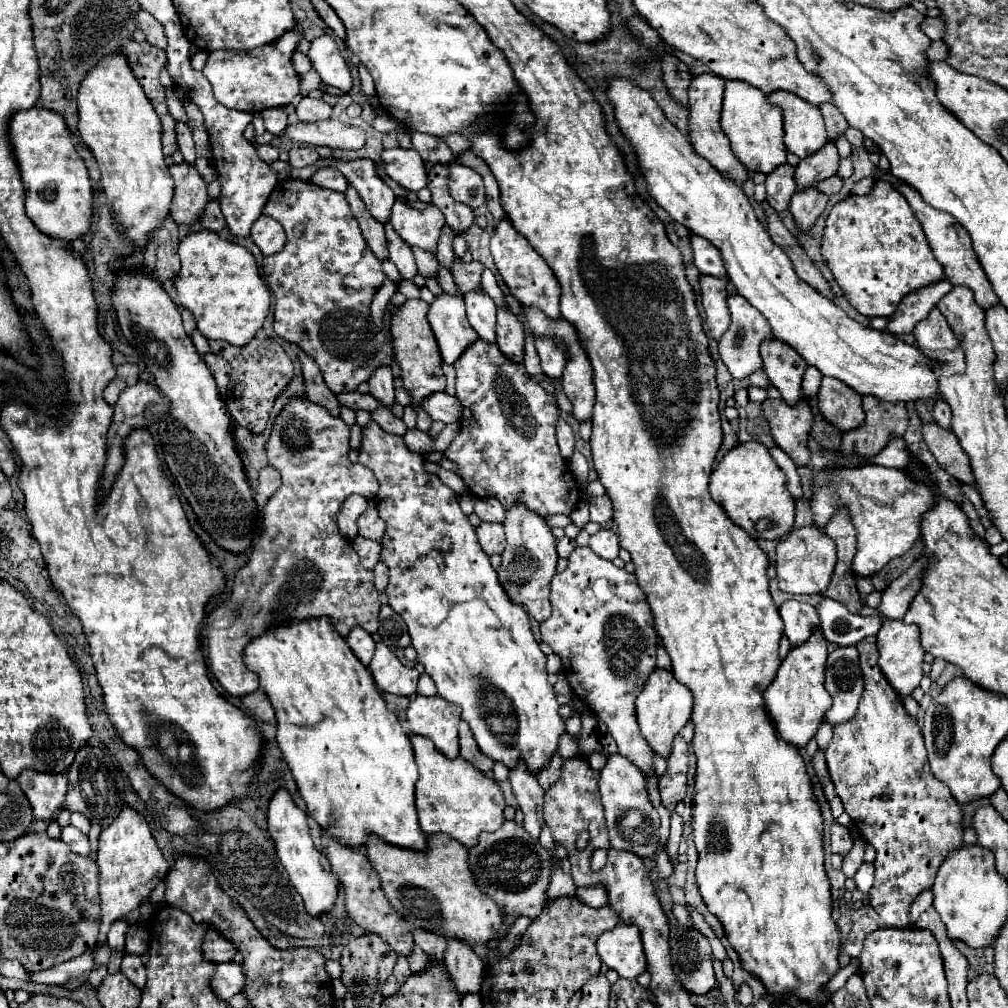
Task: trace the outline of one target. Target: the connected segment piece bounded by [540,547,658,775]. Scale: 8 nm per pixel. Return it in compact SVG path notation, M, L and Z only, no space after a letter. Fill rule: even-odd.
M574 547L572 555L568 557L568 567L552 577L550 603L552 615L540 623L540 633L542 641L548 643L552 651L562 659L562 675L570 681L570 687L588 705L588 709L592 709L594 715L606 723L610 735L618 743L618 753L634 761L644 775L652 773L652 749L638 729L634 699L642 691L650 671L656 667L658 635L654 629L650 605L636 577L626 569L614 567L612 561L598 557L588 547Z

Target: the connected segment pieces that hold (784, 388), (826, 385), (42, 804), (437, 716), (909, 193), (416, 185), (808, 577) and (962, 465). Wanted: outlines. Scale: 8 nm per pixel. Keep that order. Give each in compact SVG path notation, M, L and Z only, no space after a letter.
M764 339L760 345L760 355L764 361L764 373L770 383L782 393L784 401L800 401L800 381L806 369L802 357L786 343L772 339Z
M822 377L818 407L824 419L828 419L838 431L850 431L862 425L862 397L854 393L846 383L834 377Z
M26 769L20 773L18 781L34 809L36 819L48 821L62 807L68 789L66 773L40 773Z
M414 695L410 699L408 711L408 731L416 735L426 735L434 741L436 749L446 757L458 757L458 723L460 709L454 703L446 703L442 697L422 697Z
M898 181L896 183L896 189L906 197L906 201L910 203L912 211L916 213L918 221L922 223L924 227L924 233L928 237L928 243L934 251L934 257L942 263L944 267L944 275L946 279L952 283L952 285L964 285L964 287L970 287L974 291L974 297L978 301L978 305L982 305L986 309L986 305L994 305L994 301L998 301L996 293L992 291L992 285L990 281L986 279L982 267L980 267L980 261L976 259L976 253L972 249L972 241L970 241L970 235L966 233L966 229L962 225L958 225L958 221L954 221L954 217L950 217L948 213L942 213L938 209L930 209L930 205L926 205L926 201L922 201L920 193L916 189L912 189L910 185L904 185L904 181Z
M386 149L382 153L384 171L390 179L398 185L406 187L408 191L420 191L426 187L426 163L414 149Z
M818 527L796 529L776 547L778 587L786 593L822 595L830 587L834 565L836 565L836 545Z
M936 421L922 423L922 437L944 471L948 471L954 479L962 481L964 485L978 489L976 481L974 481L970 457L964 453L962 445L958 443L958 437L954 435L952 429L940 427Z

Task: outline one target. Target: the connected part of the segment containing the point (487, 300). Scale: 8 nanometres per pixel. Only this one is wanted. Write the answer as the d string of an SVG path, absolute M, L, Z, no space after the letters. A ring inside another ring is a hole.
M474 289L464 295L468 321L480 339L496 341L494 325L496 325L496 303L484 289Z

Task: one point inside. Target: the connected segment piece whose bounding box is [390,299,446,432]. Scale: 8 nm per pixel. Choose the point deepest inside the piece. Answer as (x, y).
(415, 347)

